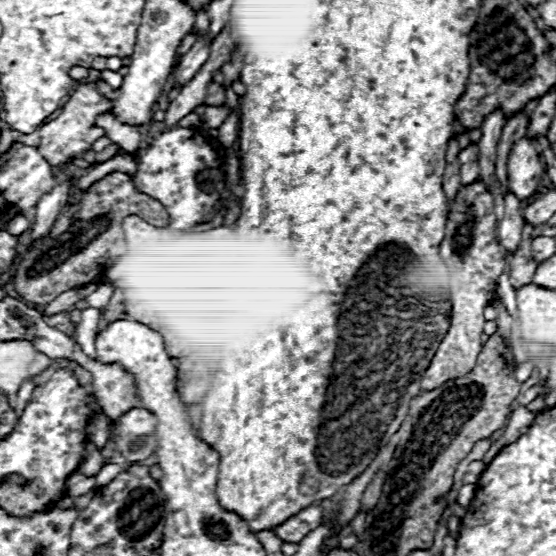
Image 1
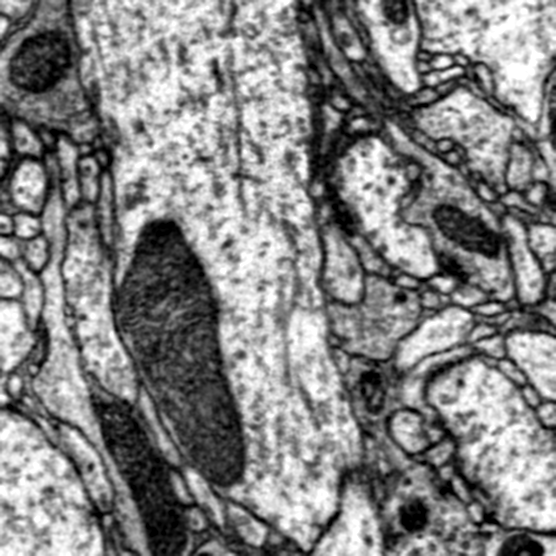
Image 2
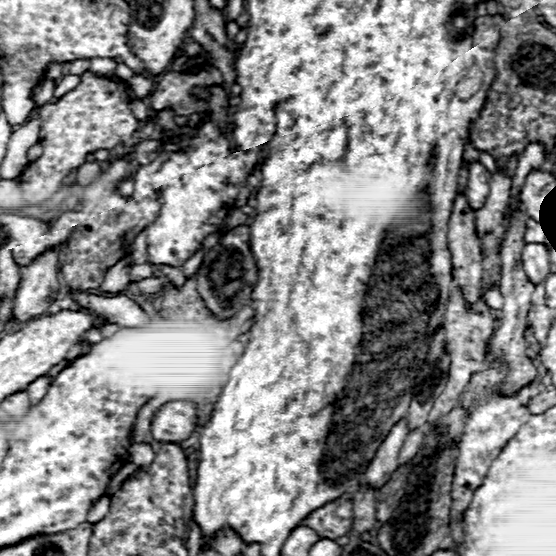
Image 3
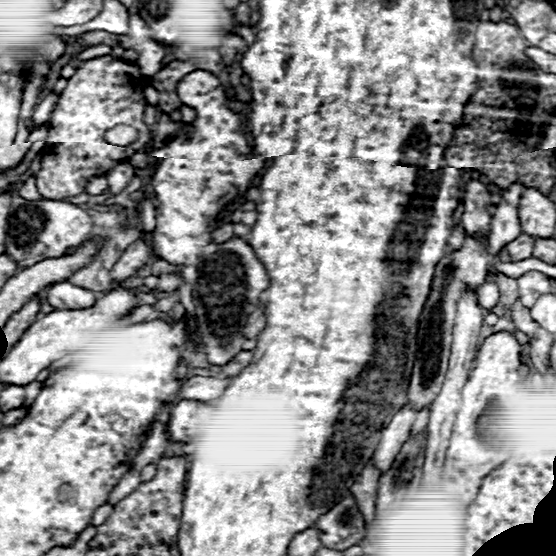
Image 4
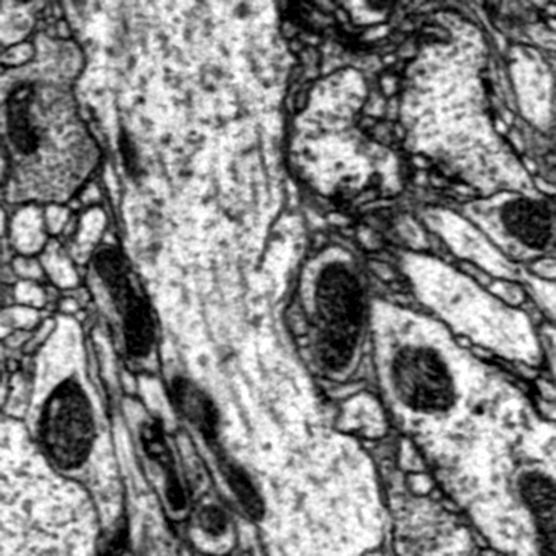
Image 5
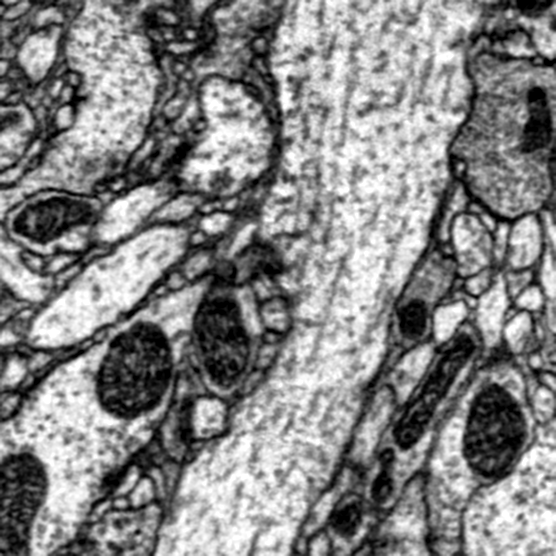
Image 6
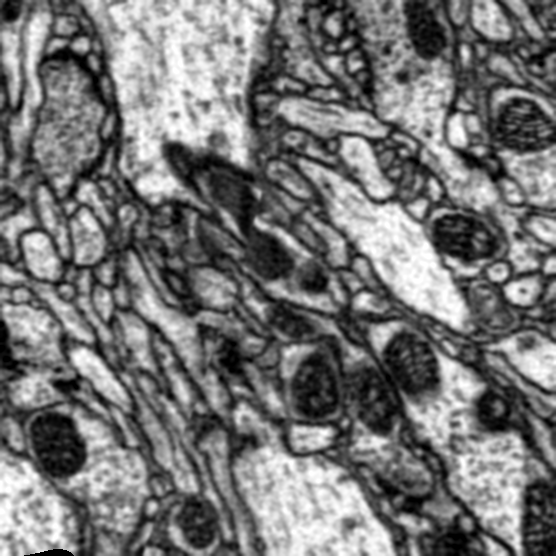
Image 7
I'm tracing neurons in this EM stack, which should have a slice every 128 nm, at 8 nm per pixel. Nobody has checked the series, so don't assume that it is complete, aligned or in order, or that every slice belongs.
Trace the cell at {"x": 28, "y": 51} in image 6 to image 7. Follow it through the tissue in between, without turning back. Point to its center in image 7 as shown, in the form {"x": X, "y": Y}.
{"x": 488, "y": 19}

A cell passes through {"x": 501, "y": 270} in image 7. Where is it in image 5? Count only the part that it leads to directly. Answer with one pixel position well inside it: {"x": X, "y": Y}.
{"x": 552, "y": 269}

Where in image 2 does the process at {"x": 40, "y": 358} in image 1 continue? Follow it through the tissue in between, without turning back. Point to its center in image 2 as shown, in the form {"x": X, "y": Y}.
{"x": 514, "y": 375}

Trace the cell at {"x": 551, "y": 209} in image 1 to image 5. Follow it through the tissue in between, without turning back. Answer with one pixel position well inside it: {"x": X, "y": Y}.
{"x": 58, "y": 267}

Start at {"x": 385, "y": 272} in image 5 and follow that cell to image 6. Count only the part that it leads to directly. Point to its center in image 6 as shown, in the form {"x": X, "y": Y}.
{"x": 200, "y": 262}

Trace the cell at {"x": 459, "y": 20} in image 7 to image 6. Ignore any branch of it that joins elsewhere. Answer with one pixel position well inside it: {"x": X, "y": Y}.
{"x": 50, "y": 15}

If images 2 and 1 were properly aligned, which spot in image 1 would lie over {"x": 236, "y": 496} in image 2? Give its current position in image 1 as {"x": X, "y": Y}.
{"x": 319, "y": 496}

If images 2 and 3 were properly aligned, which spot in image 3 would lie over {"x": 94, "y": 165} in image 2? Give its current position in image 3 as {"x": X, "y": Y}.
{"x": 475, "y": 158}

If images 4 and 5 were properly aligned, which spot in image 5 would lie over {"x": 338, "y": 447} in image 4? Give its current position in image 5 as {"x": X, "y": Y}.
{"x": 227, "y": 447}

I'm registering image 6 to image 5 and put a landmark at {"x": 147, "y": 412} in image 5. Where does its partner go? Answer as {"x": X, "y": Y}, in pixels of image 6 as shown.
{"x": 408, "y": 412}

